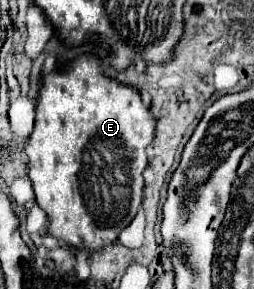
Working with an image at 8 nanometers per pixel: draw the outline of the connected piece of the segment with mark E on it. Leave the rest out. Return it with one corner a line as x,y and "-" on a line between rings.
82,54
58,76
44,74
34,130
26,142
36,202
50,218
50,234
74,248
100,250
114,242
142,204
142,172
156,118
136,88
106,76
96,54

